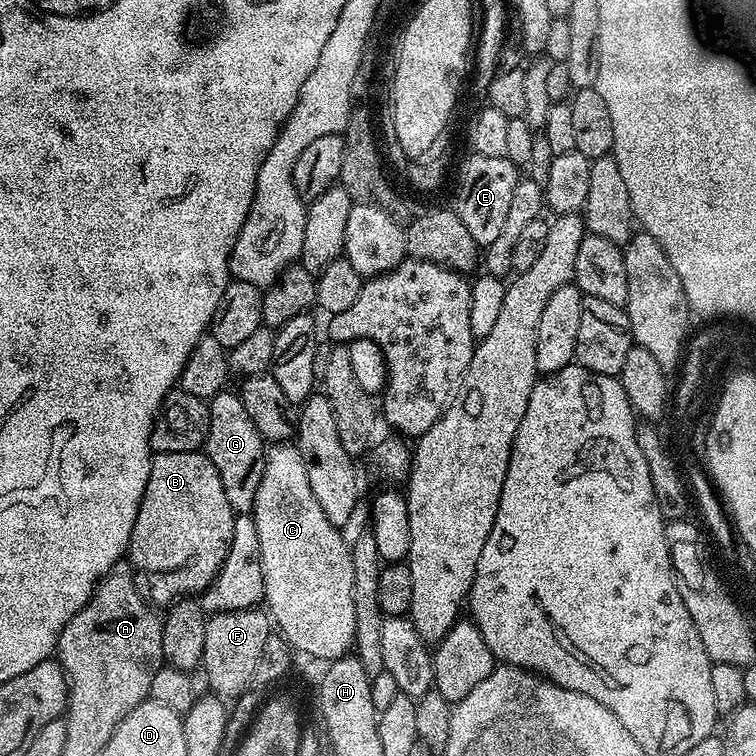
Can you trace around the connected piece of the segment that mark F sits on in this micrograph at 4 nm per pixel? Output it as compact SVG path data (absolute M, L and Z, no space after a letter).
M263 607L243 608L237 612L217 612L208 616L206 650L203 667L209 689L225 702L246 693L252 687L254 670L266 647L267 638L273 635L274 624Z

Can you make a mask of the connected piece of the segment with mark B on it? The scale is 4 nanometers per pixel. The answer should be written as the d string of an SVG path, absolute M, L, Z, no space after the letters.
M155 453L126 553L127 559L132 559L131 567L148 579L147 595L157 605L168 606L211 586L228 553L236 517L230 502L226 502L222 478L218 478L218 470L207 454Z

